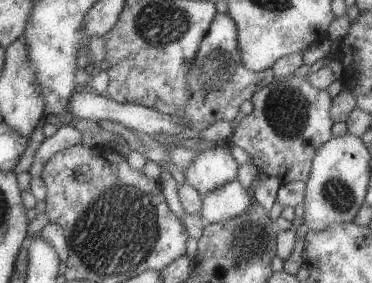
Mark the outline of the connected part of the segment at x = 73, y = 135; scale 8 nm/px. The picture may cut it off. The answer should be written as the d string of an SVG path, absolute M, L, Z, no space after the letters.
M63 125L51 138L46 138L34 154L34 162L28 172L32 177L41 177L46 162L61 149L71 148L81 144L82 135L71 125Z

